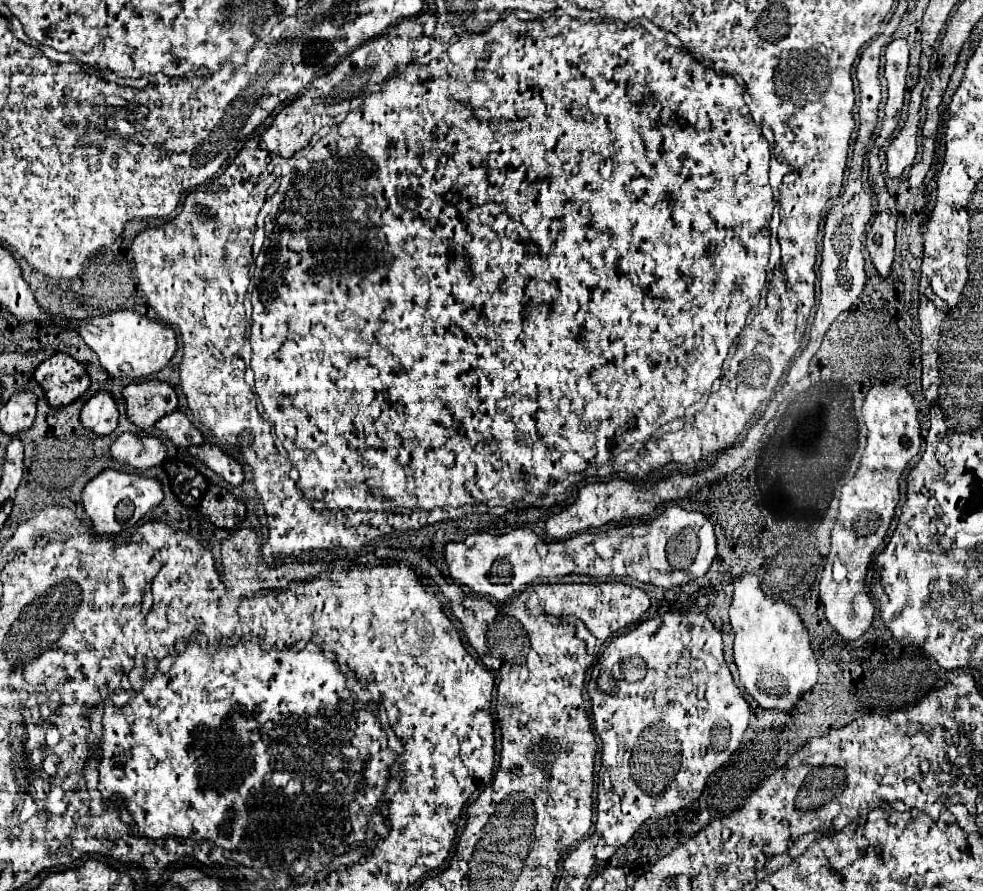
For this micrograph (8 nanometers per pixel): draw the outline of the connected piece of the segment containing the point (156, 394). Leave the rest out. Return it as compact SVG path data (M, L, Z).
M160 380L130 384L124 388L124 398L128 406L128 420L140 428L154 426L162 416L172 414L178 406L174 388Z

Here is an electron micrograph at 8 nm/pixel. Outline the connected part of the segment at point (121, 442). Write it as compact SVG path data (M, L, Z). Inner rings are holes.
M124 432L112 444L114 460L130 464L136 470L158 466L166 458L166 446L154 436L138 436Z

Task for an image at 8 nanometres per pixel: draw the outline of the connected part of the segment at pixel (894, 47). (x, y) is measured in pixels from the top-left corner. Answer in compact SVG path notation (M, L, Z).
M892 40L886 46L886 66L884 76L888 82L888 102L884 108L882 126L878 130L878 138L892 138L894 130L900 122L900 112L904 104L906 90L906 74L908 74L908 44L906 40Z

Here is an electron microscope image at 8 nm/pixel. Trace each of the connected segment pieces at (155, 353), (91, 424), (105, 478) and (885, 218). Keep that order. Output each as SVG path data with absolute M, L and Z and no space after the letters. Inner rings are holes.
M130 310L82 318L78 322L78 332L98 354L102 368L114 378L146 378L160 372L176 352L176 334L168 324L150 320L148 316Z
M100 390L84 404L82 414L80 414L80 422L84 428L104 436L104 434L110 434L116 430L118 416L120 414L118 414L118 406L116 406L114 396L106 390Z
M106 468L96 478L92 478L82 490L82 504L90 516L98 534L120 534L122 530L132 528L150 508L158 506L164 498L162 484L154 478L144 478L138 474L128 474L120 470Z
M882 210L866 234L866 250L870 254L870 262L882 280L890 276L890 266L894 260L895 230L896 222L894 218L890 220L890 210Z

